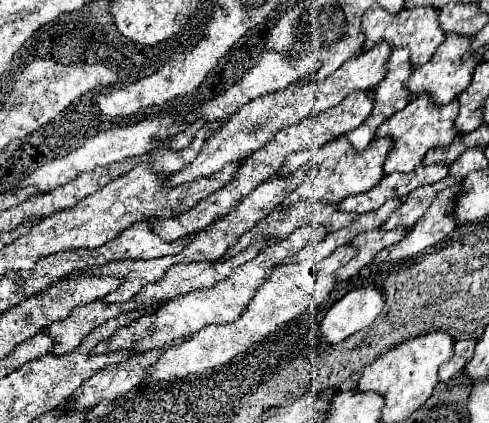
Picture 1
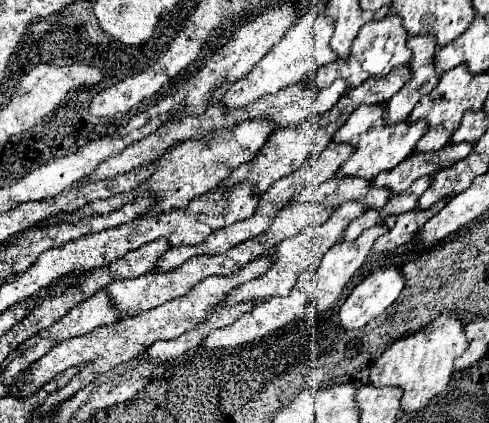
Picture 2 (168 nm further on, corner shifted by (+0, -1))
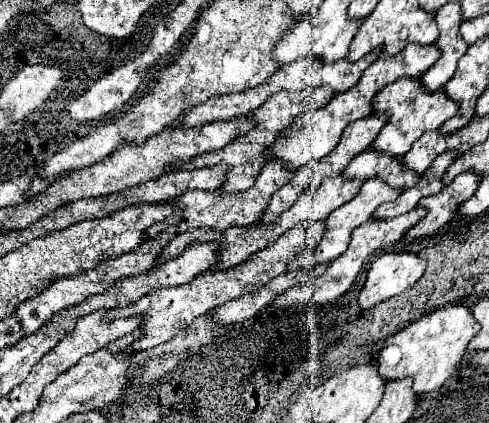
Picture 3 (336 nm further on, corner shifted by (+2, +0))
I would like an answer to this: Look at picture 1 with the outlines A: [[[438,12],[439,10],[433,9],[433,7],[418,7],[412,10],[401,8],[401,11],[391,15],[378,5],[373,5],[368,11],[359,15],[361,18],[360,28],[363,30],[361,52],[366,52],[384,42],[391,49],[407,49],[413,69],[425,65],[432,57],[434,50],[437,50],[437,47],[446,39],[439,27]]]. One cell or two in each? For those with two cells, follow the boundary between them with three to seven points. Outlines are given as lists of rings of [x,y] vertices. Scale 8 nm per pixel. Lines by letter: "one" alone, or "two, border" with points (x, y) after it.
A: one

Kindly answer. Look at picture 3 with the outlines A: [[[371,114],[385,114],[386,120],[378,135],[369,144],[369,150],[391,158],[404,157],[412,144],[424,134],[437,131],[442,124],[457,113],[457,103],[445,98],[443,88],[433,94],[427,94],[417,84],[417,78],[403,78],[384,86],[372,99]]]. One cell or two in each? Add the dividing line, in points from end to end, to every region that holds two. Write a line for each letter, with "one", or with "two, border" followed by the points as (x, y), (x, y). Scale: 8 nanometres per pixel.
A: one

